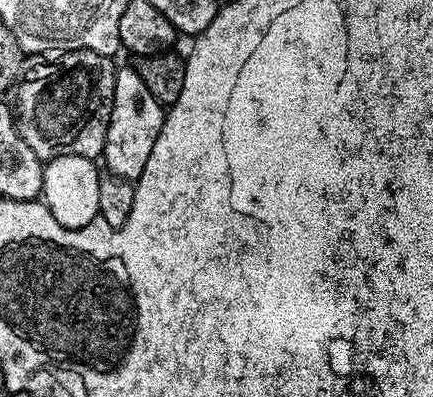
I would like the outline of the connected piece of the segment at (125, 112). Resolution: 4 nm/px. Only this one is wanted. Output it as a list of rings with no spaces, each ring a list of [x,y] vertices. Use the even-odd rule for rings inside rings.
[[[133,67],[119,68],[114,75],[114,102],[110,126],[106,132],[106,146],[102,149],[102,157],[111,174],[124,181],[134,181],[144,171],[144,163],[148,163],[148,155],[152,155],[152,147],[156,147],[156,139],[162,130],[164,107],[148,91],[144,79]]]

